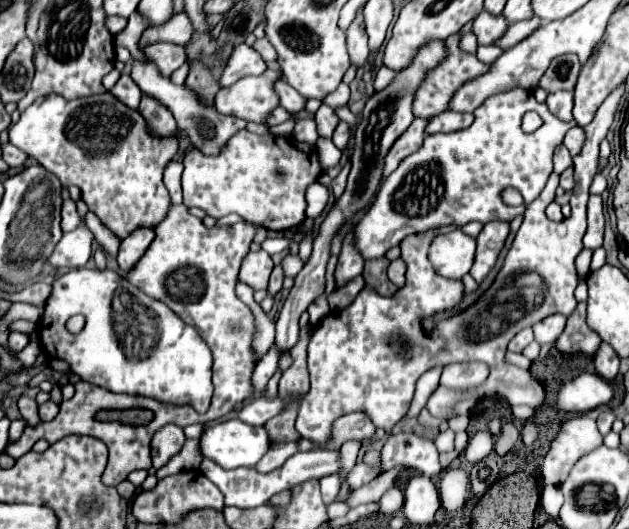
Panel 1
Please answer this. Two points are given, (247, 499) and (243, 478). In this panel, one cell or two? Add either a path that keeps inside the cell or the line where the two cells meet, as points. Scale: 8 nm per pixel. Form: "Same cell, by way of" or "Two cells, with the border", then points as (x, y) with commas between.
Same cell, by way of (245, 489)

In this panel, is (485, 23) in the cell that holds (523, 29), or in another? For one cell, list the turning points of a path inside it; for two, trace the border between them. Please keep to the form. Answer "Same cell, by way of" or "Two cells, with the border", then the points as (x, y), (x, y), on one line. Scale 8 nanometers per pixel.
Two cells, with the border (492, 44), (496, 39), (499, 39), (507, 31), (509, 24)

